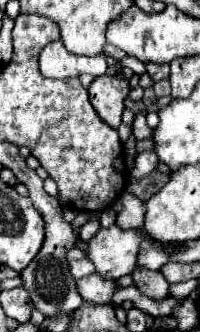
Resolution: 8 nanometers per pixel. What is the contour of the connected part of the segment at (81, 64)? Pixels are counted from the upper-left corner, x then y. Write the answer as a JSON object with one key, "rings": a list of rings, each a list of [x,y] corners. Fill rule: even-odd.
{"rings":[[[53,41],[51,45],[47,45],[41,51],[39,69],[49,79],[79,77],[83,73],[99,77],[99,75],[107,73],[107,59],[105,59],[105,55],[95,55],[95,57],[73,55],[65,49],[65,45],[61,41]]]}

